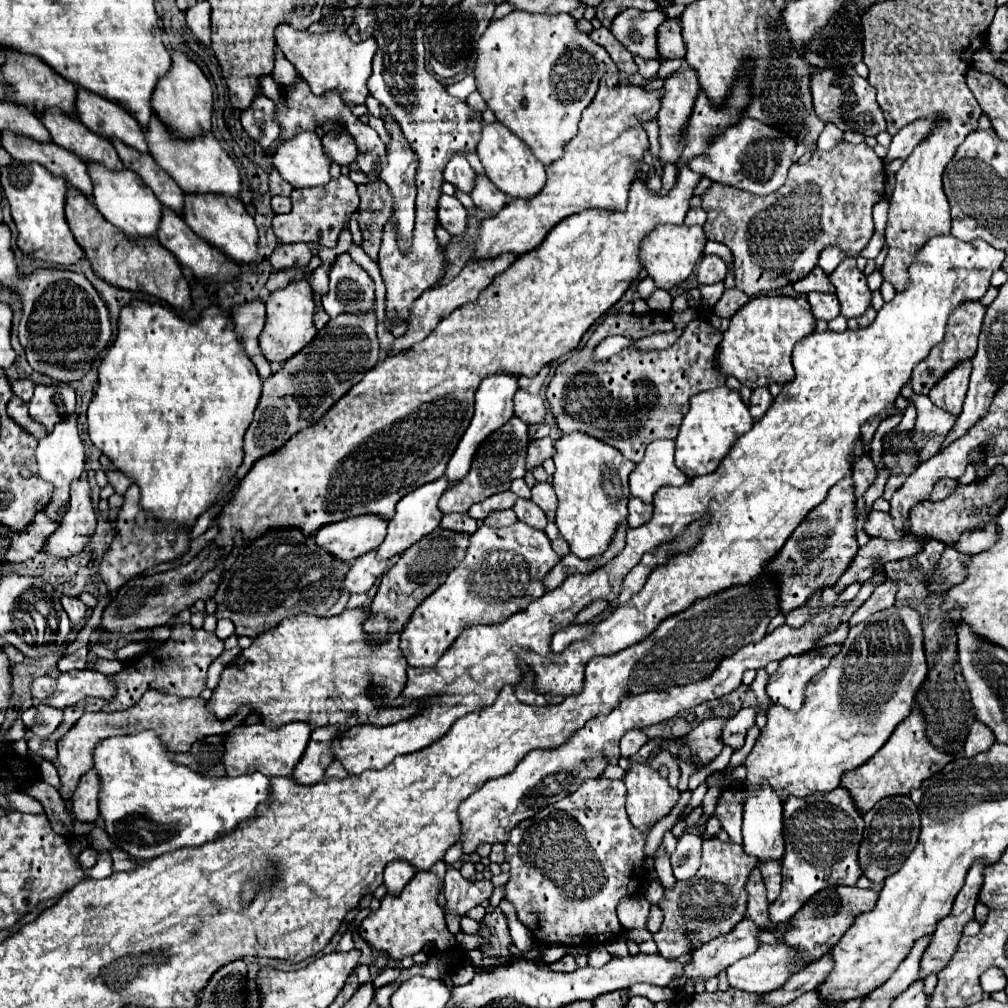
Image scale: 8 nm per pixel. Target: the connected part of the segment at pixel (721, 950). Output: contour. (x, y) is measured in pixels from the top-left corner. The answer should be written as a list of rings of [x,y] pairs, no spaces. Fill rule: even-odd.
[[[744,918],[732,932],[728,932],[728,936],[710,940],[708,944],[704,944],[704,948],[692,952],[692,960],[684,964],[684,972],[678,978],[674,978],[668,984],[668,988],[680,990],[686,986],[688,980],[696,984],[702,980],[710,980],[712,976],[718,976],[718,972],[728,968],[732,962],[756,952],[756,948],[760,946],[758,932],[762,930],[766,928],[758,928],[752,920]]]

